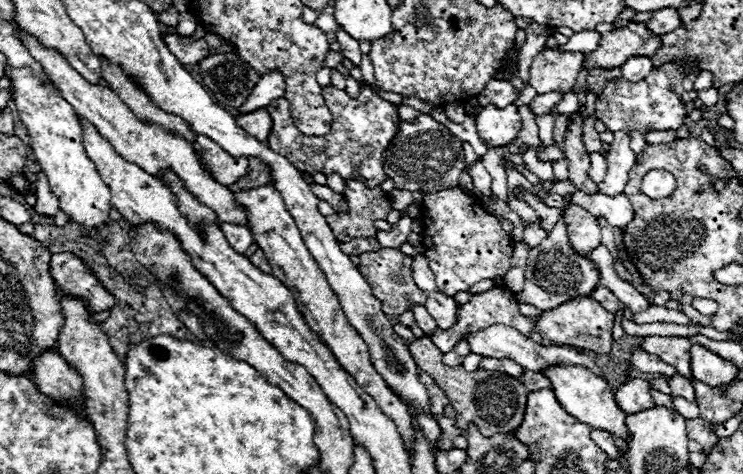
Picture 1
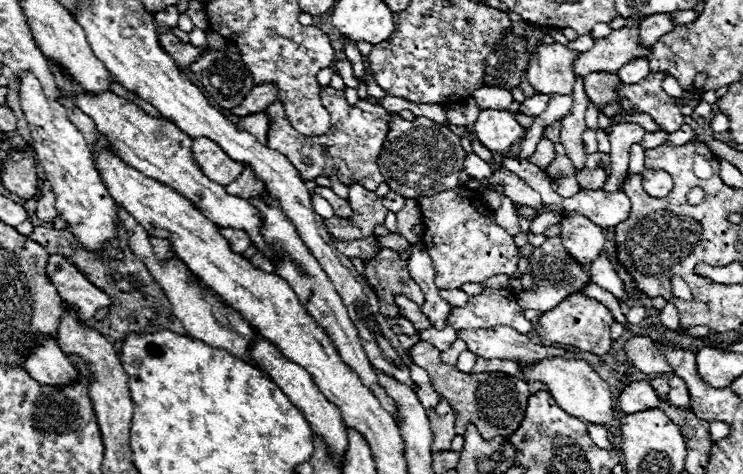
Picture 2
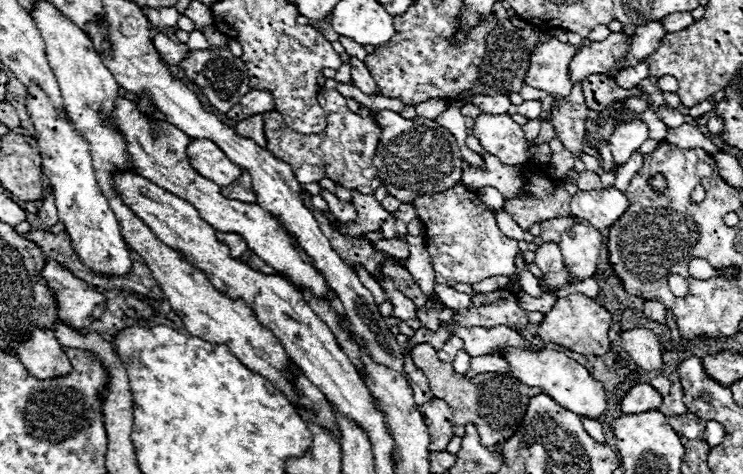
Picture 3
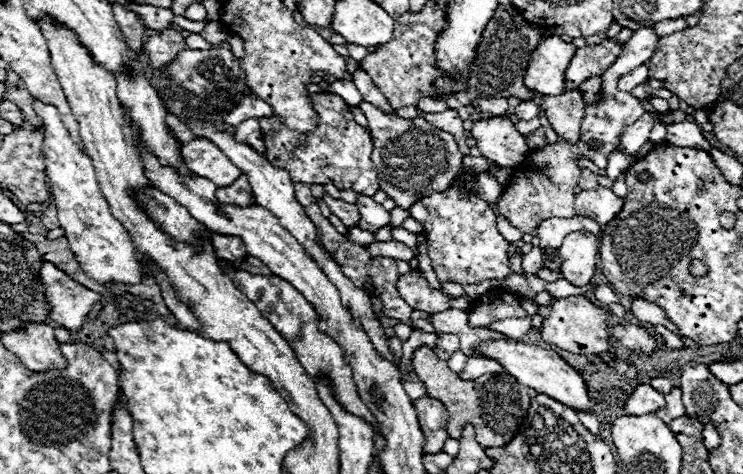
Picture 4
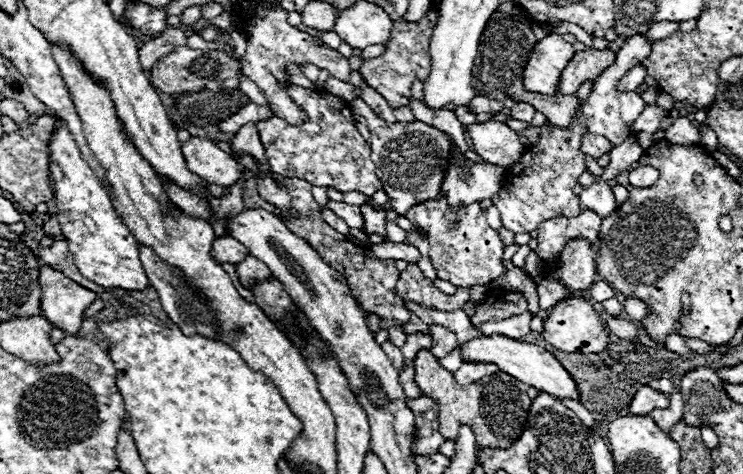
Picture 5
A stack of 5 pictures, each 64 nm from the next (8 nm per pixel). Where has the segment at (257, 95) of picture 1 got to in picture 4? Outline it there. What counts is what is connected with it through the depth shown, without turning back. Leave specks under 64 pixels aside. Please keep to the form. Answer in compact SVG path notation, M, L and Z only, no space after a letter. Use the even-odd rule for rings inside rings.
M248 94L234 110L224 114L224 122L228 126L238 126L240 122L244 122L248 118L262 118L262 116L272 116L272 114L274 114L274 110L266 100Z

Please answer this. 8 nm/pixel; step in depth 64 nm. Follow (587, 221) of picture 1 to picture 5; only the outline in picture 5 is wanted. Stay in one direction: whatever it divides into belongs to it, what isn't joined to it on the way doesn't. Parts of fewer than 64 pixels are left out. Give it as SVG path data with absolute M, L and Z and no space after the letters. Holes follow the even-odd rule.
M576 238L576 240L566 242L558 256L560 280L574 290L590 288L596 278L594 256L596 254L588 240Z

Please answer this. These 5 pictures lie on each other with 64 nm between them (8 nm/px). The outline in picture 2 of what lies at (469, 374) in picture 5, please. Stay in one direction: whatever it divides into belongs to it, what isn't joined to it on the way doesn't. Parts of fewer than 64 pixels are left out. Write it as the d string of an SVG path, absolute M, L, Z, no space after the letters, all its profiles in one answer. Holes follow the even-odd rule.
M476 360L472 372L504 372L510 376L520 376L520 366L512 360Z

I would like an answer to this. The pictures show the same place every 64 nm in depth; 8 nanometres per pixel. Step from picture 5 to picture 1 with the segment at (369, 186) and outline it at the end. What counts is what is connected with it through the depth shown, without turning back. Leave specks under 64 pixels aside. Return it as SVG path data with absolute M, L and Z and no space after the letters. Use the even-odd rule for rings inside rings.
M366 82L360 84L360 92L358 98L350 98L346 90L338 90L336 86L324 86L322 88L322 96L326 100L326 106L332 112L332 128L328 134L324 136L304 136L296 126L290 115L289 103L285 98L272 100L272 104L268 104L268 112L272 116L272 130L268 136L268 146L276 152L280 152L284 158L288 158L292 162L292 166L296 166L302 174L340 174L344 180L362 180L366 186L378 186L386 180L384 176L384 152L388 148L388 144L392 142L392 138L396 136L396 130L400 126L400 116L398 116L398 108L390 102L386 102L384 98L380 98Z

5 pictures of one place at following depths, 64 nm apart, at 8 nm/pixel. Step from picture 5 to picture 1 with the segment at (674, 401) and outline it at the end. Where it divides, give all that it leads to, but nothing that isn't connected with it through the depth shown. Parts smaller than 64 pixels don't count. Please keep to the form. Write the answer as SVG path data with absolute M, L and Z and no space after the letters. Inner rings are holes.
M674 376L670 380L670 388L672 388L672 396L682 396L686 398L688 402L694 402L696 396L694 396L694 388L692 388L692 380L684 378L684 376Z

